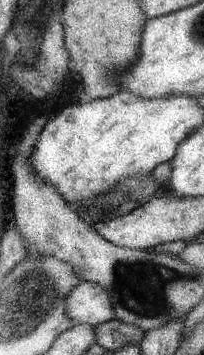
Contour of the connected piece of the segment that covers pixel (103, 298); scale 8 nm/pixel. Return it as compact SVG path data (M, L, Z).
M81 281L65 296L65 316L74 325L95 326L112 320L113 308L109 294L93 282Z

